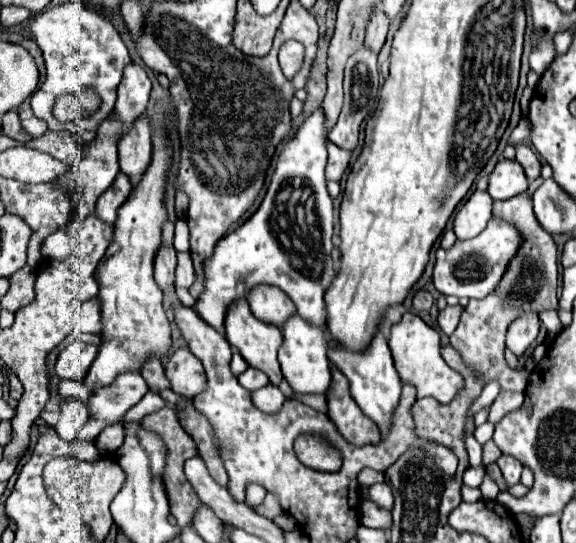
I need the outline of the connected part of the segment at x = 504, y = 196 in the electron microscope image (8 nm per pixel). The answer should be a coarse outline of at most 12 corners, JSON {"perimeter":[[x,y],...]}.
{"perimeter":[[502,158],[488,178],[488,194],[508,200],[528,190],[516,160]]}

